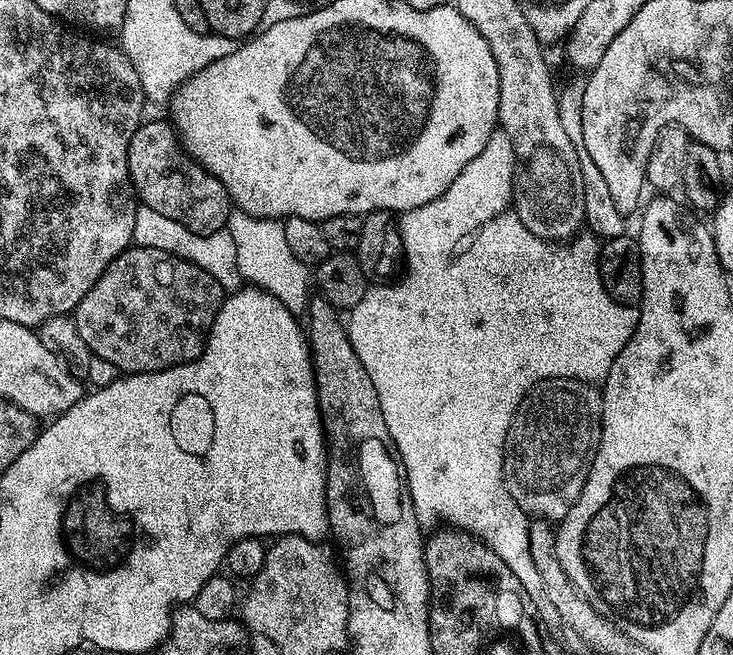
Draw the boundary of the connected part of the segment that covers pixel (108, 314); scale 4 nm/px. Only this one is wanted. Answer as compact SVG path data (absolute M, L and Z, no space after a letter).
M129 246L125 252L118 254L118 258L114 258L110 262L110 266L106 266L106 270L98 278L98 282L94 282L94 286L85 294L82 302L78 302L78 306L74 310L74 319L82 342L86 342L86 346L90 346L92 355L97 361L102 362L102 360L105 360L106 363L113 364L116 368L121 368L121 373L124 374L161 372L167 368L173 368L176 364L189 364L190 361L200 357L204 349L204 343L208 341L208 333L212 331L214 318L218 314L220 305L224 302L225 295L224 289L220 287L218 282L214 282L214 278L210 278L210 274L206 274L206 270L194 266L190 261L178 258L166 250Z

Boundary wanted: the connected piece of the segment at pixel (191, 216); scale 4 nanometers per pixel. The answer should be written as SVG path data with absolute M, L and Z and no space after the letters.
M145 119L134 130L134 138L130 138L128 177L137 201L150 206L150 210L158 210L165 218L174 218L174 222L192 232L221 231L228 223L230 211L226 186L189 157L178 143L175 127L164 120Z

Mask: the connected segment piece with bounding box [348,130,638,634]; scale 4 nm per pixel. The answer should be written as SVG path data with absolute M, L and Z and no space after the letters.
M493 131L490 142L486 142L482 154L478 154L474 162L467 164L462 174L458 174L458 178L450 182L450 186L443 194L434 198L434 202L426 202L426 206L418 206L399 217L402 260L408 263L408 269L397 284L380 282L377 283L380 284L377 288L376 285L369 287L362 302L358 302L350 309L353 325L348 328L348 337L362 366L366 366L366 374L370 374L370 382L374 382L374 390L382 406L382 418L386 418L390 438L396 443L396 452L404 466L404 479L408 482L414 510L420 518L421 525L428 526L435 520L444 520L440 522L466 531L477 540L483 540L487 548L494 550L494 554L498 554L498 558L502 558L502 562L510 566L518 582L522 582L524 595L536 609L536 619L540 621L543 631L552 634L552 624L562 624L562 608L551 601L547 592L545 573L542 568L534 566L534 558L530 556L530 517L520 509L518 502L514 502L514 498L510 498L510 494L504 488L504 450L508 442L508 432L512 429L512 419L515 418L524 397L540 381L583 380L584 383L593 386L603 382L612 373L614 360L618 358L618 354L628 346L636 329L638 312L635 307L620 304L614 298L610 298L610 294L604 289L598 259L601 245L595 235L580 234L567 246L553 246L549 241L530 234L530 230L520 221L512 202L512 181L516 178L517 163L516 147L510 142L510 138L506 138L502 131Z

